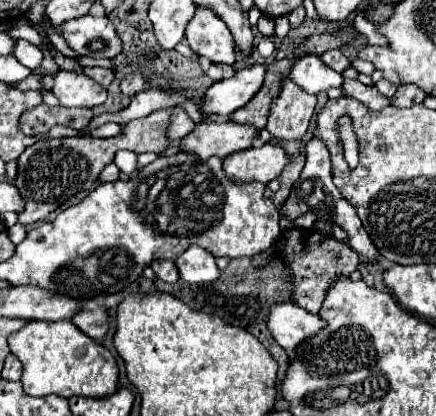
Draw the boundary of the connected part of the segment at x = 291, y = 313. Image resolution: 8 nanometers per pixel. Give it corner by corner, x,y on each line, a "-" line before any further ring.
286,302
286,304
276,304
270,310
268,316
268,328
274,336
274,340
284,348
284,350
294,350
298,348
306,338
314,336
322,328
326,328
326,322
318,316
312,314
298,304

